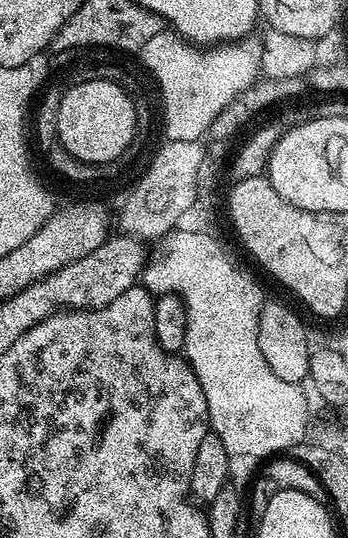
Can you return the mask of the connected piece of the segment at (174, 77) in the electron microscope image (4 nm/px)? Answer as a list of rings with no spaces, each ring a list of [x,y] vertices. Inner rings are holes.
[[[164,31],[160,35],[152,35],[152,39],[148,39],[148,43],[144,43],[144,47],[140,51],[140,58],[146,64],[146,69],[152,76],[158,80],[158,89],[162,92],[162,113],[166,116],[166,137],[171,141],[196,141],[205,138],[209,134],[212,123],[216,119],[216,115],[220,115],[220,111],[224,111],[224,107],[228,107],[228,103],[232,103],[232,99],[236,99],[238,93],[242,93],[247,87],[254,84],[260,77],[260,51],[262,50],[262,42],[258,39],[246,39],[241,43],[235,44],[233,47],[199,47],[184,37],[178,36],[173,31]]]

